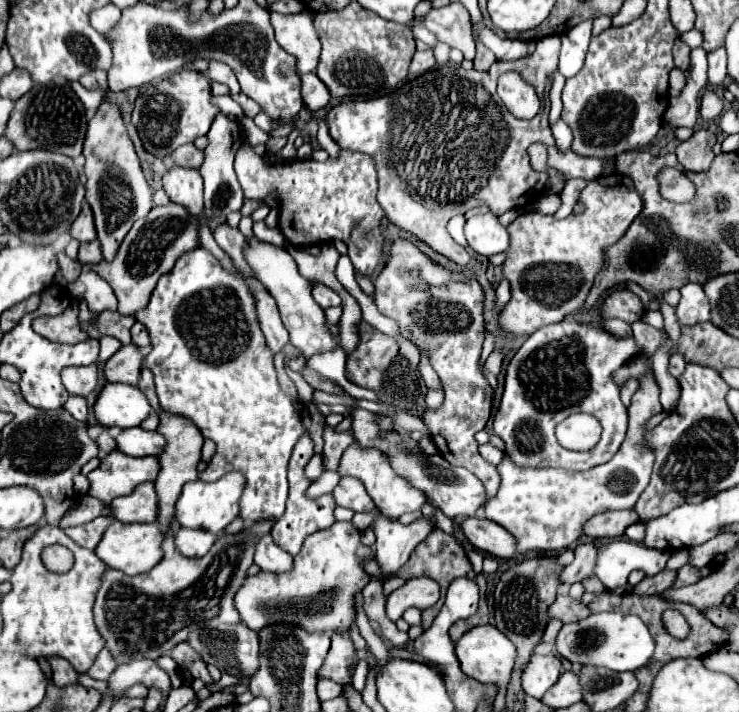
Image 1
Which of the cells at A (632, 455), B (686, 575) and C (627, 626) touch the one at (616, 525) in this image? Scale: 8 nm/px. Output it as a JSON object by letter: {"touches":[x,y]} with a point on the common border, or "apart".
{"A":{"touches":[602,512]},"B":"apart","C":"apart"}

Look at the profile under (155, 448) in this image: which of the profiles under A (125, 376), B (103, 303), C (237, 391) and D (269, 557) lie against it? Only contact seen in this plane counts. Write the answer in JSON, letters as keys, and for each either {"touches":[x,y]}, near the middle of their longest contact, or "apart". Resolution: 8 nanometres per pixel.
{"A":"apart","B":"apart","C":"apart","D":"apart"}

